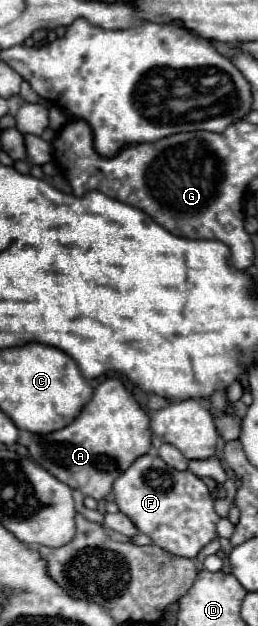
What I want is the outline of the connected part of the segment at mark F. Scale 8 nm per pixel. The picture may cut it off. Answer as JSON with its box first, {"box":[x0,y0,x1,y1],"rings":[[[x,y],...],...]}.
{"box":[113,452,219,558],"rings":[[[155,452],[139,456],[115,480],[113,494],[119,510],[133,520],[137,530],[169,554],[195,558],[205,544],[217,538],[215,522],[219,522],[219,516],[213,510],[213,498],[203,480],[189,470],[179,472],[167,466]]]}

